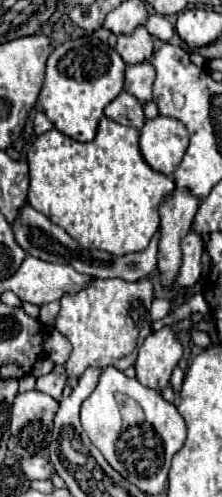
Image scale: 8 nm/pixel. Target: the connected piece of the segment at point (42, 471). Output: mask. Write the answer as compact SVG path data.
M41 456L21 458L21 460L19 460L19 466L21 466L21 470L25 472L25 476L27 476L29 480L47 480L47 478L51 478L51 474L55 472L53 466L51 466L45 458L41 458Z

